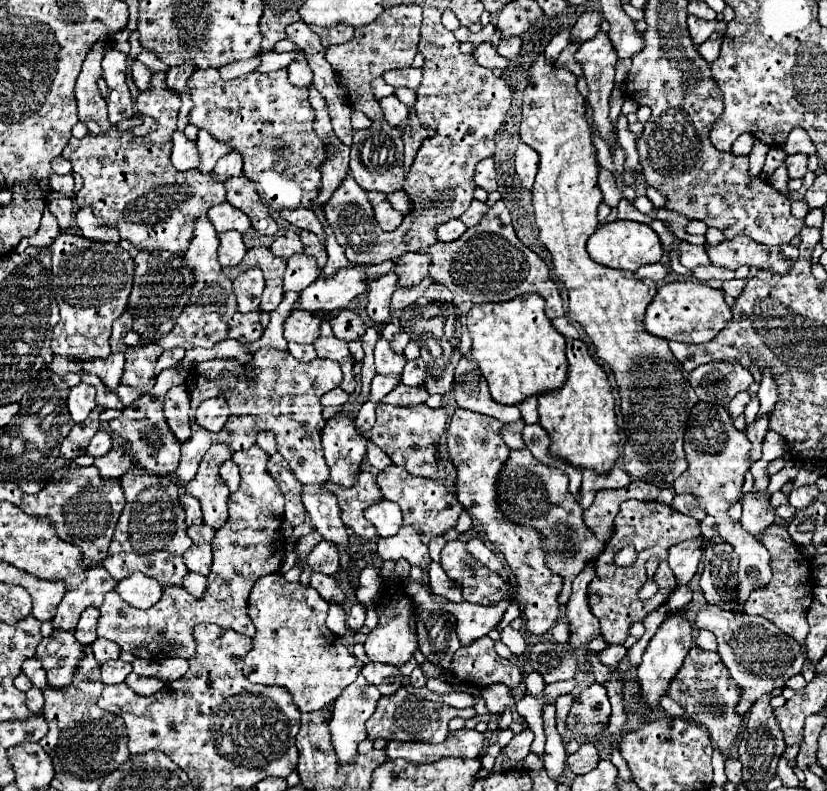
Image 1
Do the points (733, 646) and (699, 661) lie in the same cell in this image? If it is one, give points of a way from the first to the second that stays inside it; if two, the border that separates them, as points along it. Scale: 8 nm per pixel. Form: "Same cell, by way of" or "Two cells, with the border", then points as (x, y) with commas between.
Two cells, with the border (717, 652), (722, 658), (724, 665), (728, 668), (732, 679), (741, 687), (741, 699), (737, 704), (736, 713), (744, 717)

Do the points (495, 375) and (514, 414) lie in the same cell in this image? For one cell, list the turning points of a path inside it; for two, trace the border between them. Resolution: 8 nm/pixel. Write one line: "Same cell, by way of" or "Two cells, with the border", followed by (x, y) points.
Two cells, with the border (472, 359), (478, 364), (478, 367), (480, 368), (482, 375), (484, 375), (492, 399), (496, 401), (496, 403), (501, 403), (505, 406), (518, 406)

